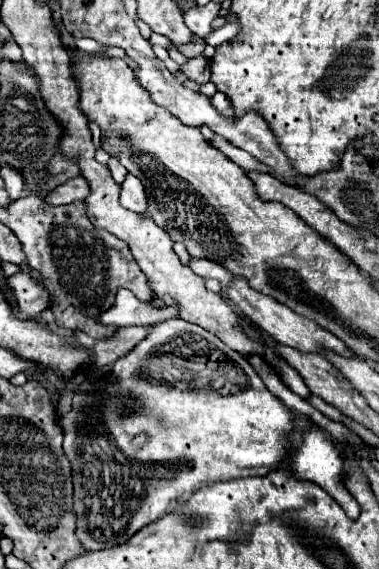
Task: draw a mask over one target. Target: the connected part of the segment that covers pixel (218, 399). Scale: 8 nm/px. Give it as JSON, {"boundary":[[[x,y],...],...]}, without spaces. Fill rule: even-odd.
{"boundary":[[[181,318],[159,322],[137,348],[115,362],[111,374],[117,382],[107,382],[103,392],[77,390],[73,410],[63,414],[59,422],[65,430],[63,450],[73,466],[77,538],[85,548],[109,548],[113,538],[131,538],[137,530],[171,510],[175,502],[191,498],[203,486],[221,480],[267,476],[281,466],[299,480],[315,482],[339,502],[349,518],[359,518],[361,508],[345,490],[343,454],[333,438],[325,430],[311,426],[301,434],[301,444],[293,446],[289,442],[289,434],[295,428],[293,412],[265,388],[251,364],[215,334]]]}

